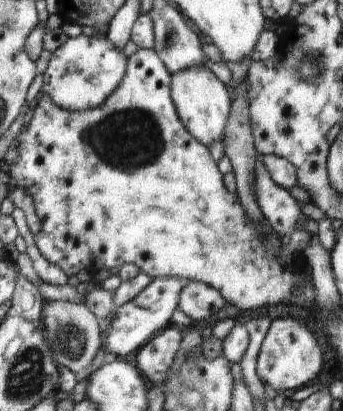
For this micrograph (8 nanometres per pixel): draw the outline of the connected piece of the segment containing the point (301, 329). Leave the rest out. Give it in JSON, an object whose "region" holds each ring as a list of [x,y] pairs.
{"region":[[[291,318],[272,319],[256,361],[256,373],[262,383],[278,393],[291,393],[314,379],[322,369],[324,352],[304,323]]]}

